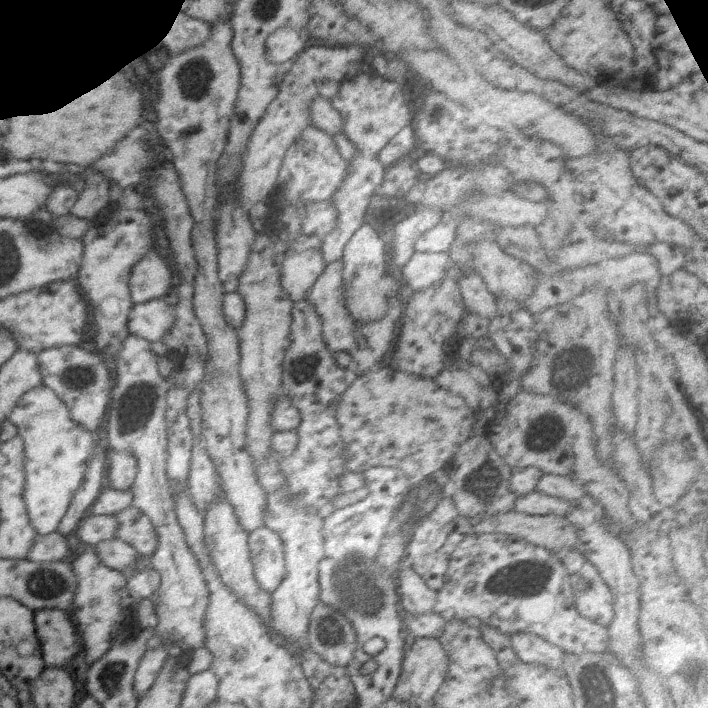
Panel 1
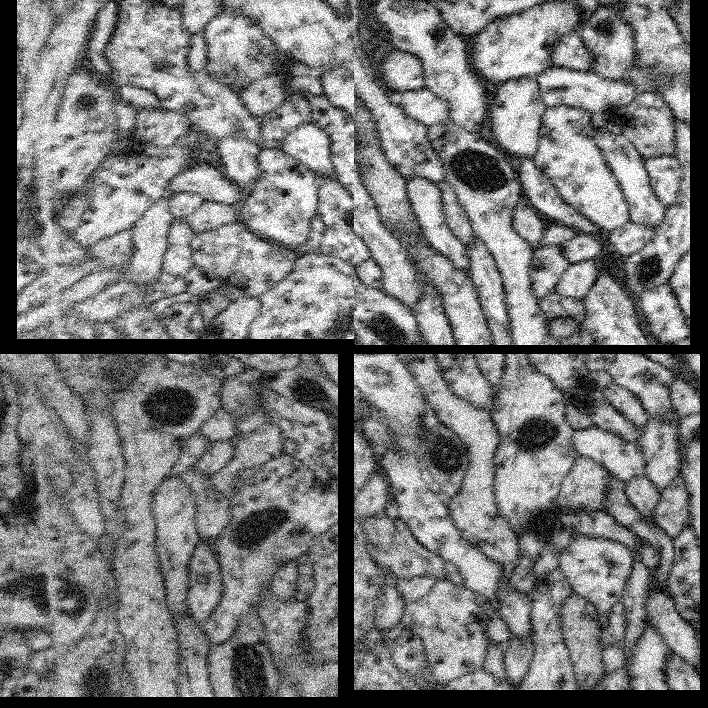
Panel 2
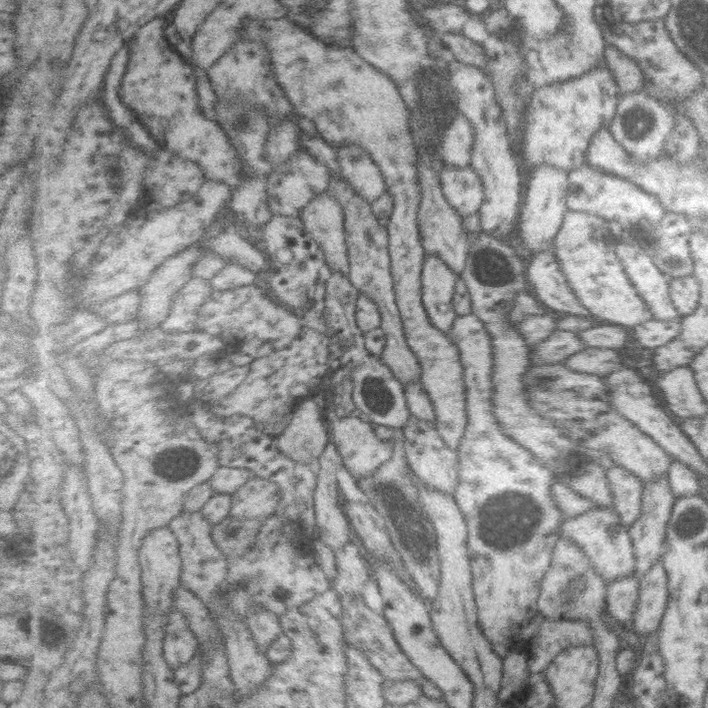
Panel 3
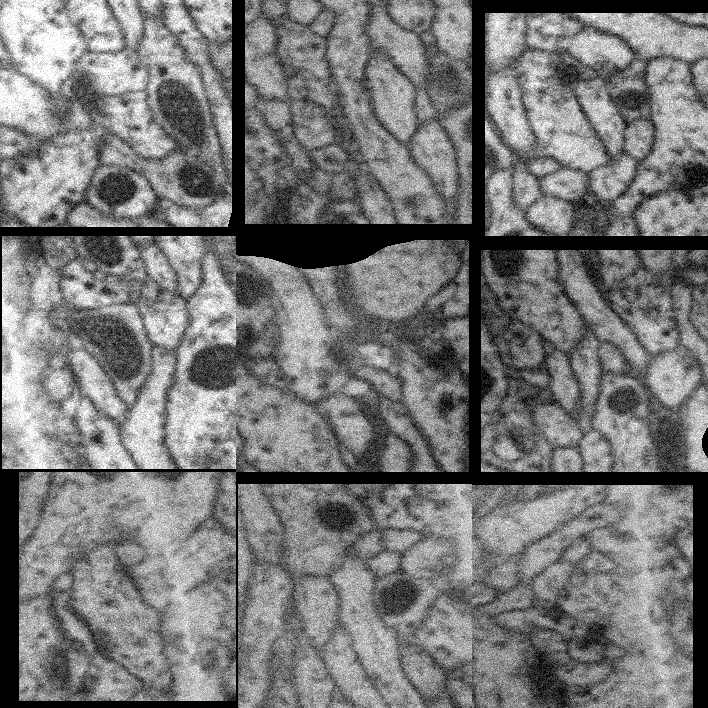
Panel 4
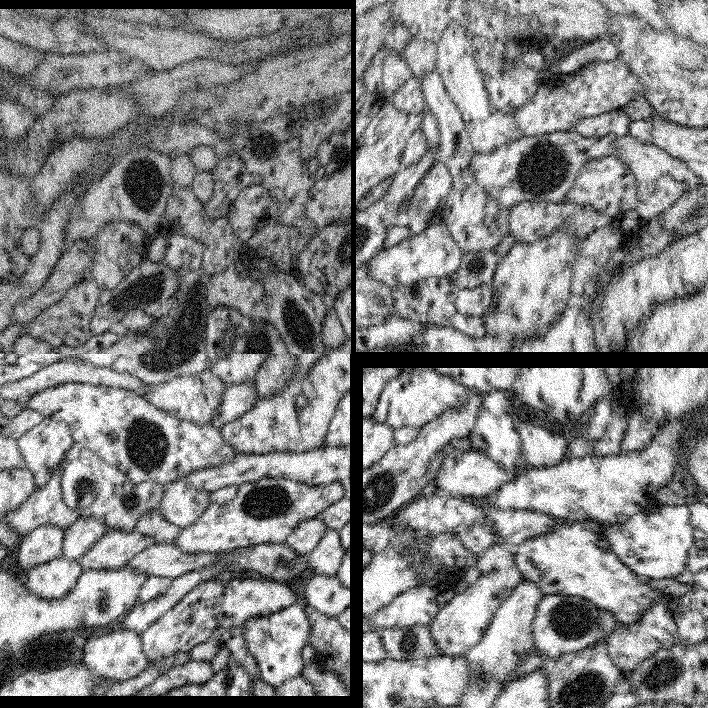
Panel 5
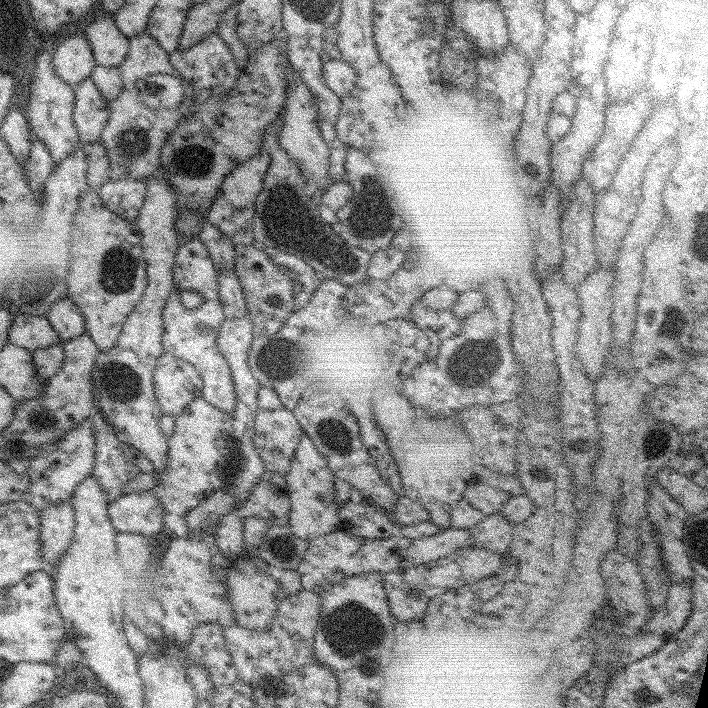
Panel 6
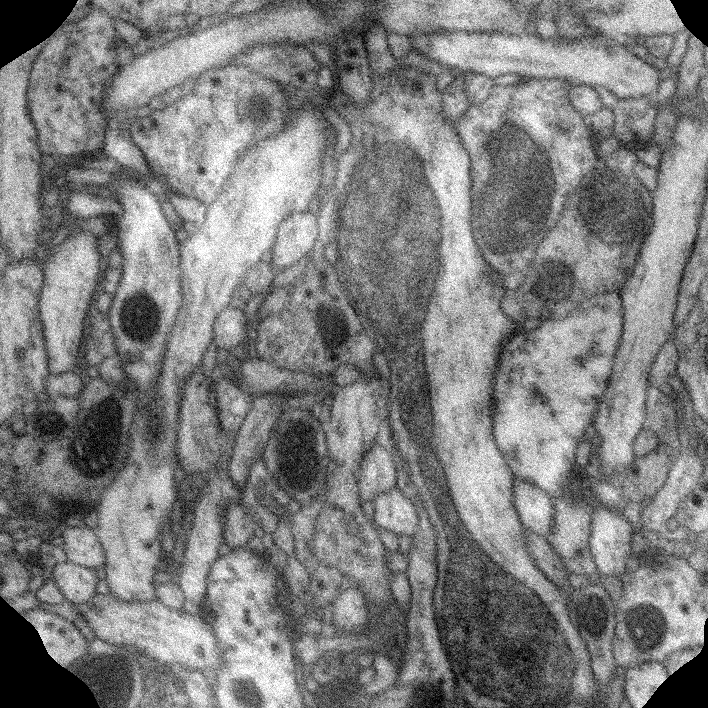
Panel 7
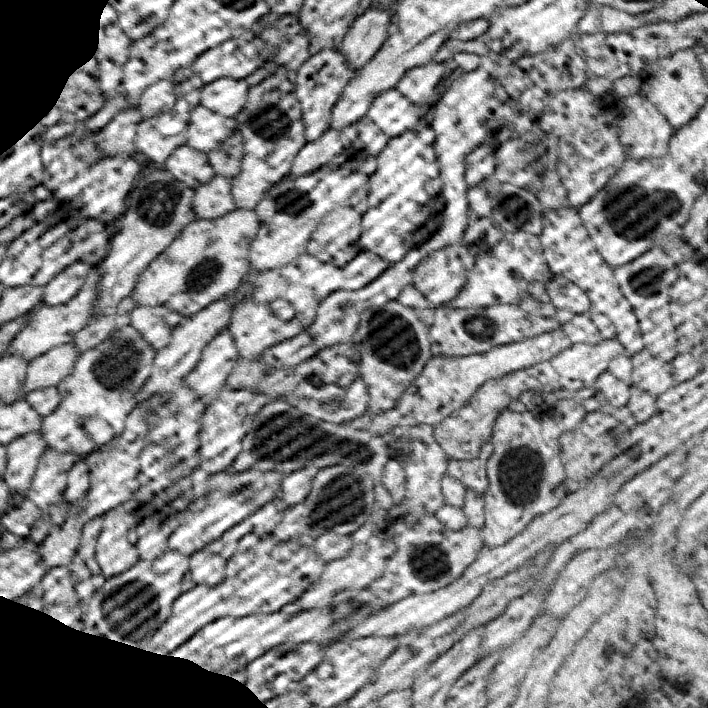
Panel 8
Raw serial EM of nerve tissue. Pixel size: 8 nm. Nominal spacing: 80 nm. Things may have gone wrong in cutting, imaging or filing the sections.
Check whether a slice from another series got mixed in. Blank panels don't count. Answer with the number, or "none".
7

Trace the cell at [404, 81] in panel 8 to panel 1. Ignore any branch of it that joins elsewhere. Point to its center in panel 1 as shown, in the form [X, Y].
[151, 279]

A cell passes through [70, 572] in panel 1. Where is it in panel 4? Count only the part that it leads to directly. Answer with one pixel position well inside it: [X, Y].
[689, 137]

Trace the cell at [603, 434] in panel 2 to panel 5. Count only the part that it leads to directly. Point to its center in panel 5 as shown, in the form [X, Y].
[78, 539]

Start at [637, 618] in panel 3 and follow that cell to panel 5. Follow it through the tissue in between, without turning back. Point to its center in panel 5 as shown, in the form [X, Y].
[56, 579]

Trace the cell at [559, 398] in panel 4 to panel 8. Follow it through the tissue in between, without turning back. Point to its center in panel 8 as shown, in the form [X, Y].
[47, 371]

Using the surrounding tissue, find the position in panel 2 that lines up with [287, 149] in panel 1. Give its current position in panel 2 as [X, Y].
[245, 26]

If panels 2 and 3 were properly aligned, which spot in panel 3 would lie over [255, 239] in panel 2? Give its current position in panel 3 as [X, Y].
[265, 307]

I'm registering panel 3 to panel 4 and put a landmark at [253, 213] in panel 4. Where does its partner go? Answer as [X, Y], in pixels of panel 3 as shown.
[311, 386]

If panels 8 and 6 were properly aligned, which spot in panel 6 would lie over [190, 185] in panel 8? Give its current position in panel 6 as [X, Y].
[39, 323]

